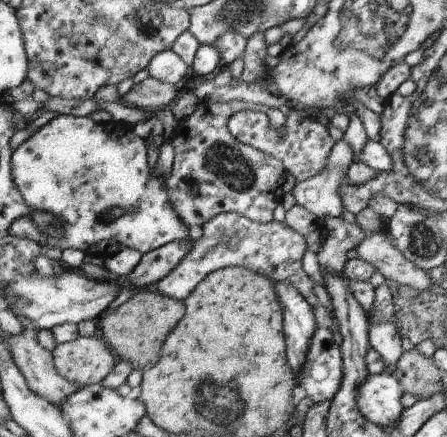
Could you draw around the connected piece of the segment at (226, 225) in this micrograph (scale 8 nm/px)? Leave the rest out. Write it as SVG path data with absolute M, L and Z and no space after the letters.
M235 212L216 215L201 227L202 236L192 243L189 253L183 257L179 265L158 281L158 290L164 296L184 301L189 294L204 281L204 278L215 270L229 266L247 268L277 282L292 283L301 295L315 309L321 305L313 292L313 280L303 270L303 253L307 249L306 237L293 231L283 222L273 220L260 224Z

